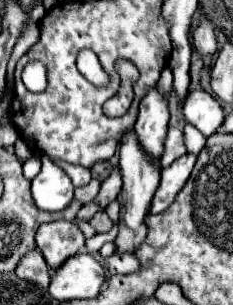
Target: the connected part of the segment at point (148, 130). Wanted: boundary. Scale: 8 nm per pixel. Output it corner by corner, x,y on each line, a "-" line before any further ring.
152,87
140,103
140,113
138,113
134,131
138,135
138,143
140,143
142,151
146,155
150,155
154,161
160,161
160,157
164,153
168,121
170,121
168,103
160,95
160,91
156,87

